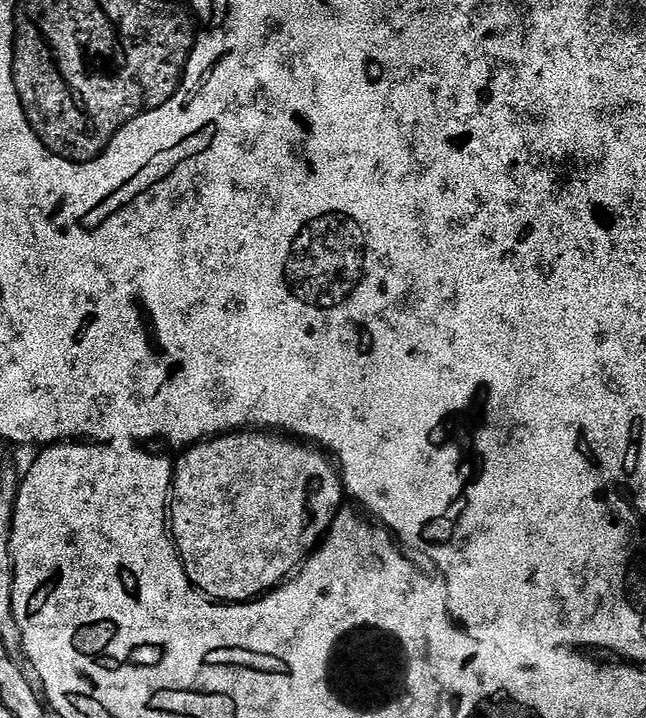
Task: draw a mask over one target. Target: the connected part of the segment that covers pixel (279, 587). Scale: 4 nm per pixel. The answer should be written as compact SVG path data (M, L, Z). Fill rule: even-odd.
M343 482L343 496L340 497L340 504L336 504L336 512L332 512L332 520L328 520L328 524L324 524L324 532L320 532L320 536L316 536L316 544L312 544L312 548L308 548L308 552L304 552L304 556L300 556L300 560L296 560L296 564L292 564L292 568L288 568L288 572L284 572L284 576L280 576L280 580L276 580L276 584L268 584L268 588L264 588L264 592L256 592L256 596L240 596L240 600L228 600L228 596L212 596L212 592L208 592L208 588L198 590L196 588L196 596L200 596L200 600L204 600L204 604L212 604L212 608L256 608L256 604L264 604L264 600L268 600L268 596L276 596L276 592L284 592L284 588L288 588L288 584L296 584L296 580L300 580L300 576L304 576L304 568L308 568L308 564L312 564L312 560L316 560L316 556L320 556L320 552L324 552L324 544L328 544L328 536L332 536L332 528L336 528L336 524L340 524L340 516L344 516L344 512L352 512L352 516L356 516L356 520L364 520L364 524L368 524L368 528L376 528L376 532L384 532L384 536L388 536L388 540L392 540L392 548L396 548L396 552L400 552L400 560L404 560L404 564L412 564L412 572L416 572L416 576L424 576L424 580L428 580L428 584L440 584L440 592L444 592L444 616L448 616L448 620L460 620L460 616L456 616L456 608L452 608L452 591L450 590L450 582L448 581L448 572L444 572L444 568L440 568L440 564L436 564L436 560L432 560L432 556L428 556L428 552L422 550L414 550L410 546L406 546L403 536L399 532L395 532L396 528L392 528L392 524L388 524L388 520L379 520L376 512L368 509L368 504L360 501L360 496L352 493L352 488L348 488L347 482Z

